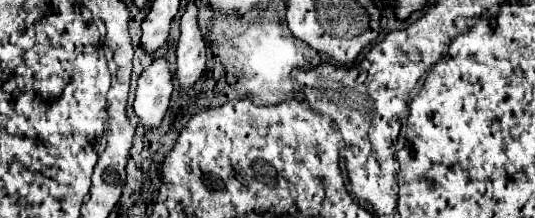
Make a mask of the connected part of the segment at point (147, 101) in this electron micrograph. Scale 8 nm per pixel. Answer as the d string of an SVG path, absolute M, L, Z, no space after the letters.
M157 58L137 80L133 110L145 128L157 128L169 108L173 92L173 74L167 58Z

